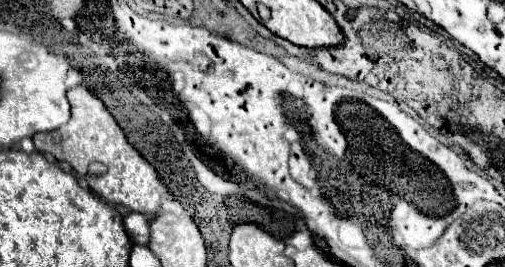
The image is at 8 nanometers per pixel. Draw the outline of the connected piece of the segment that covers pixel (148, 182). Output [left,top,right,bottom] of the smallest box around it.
[33,86,167,214]

